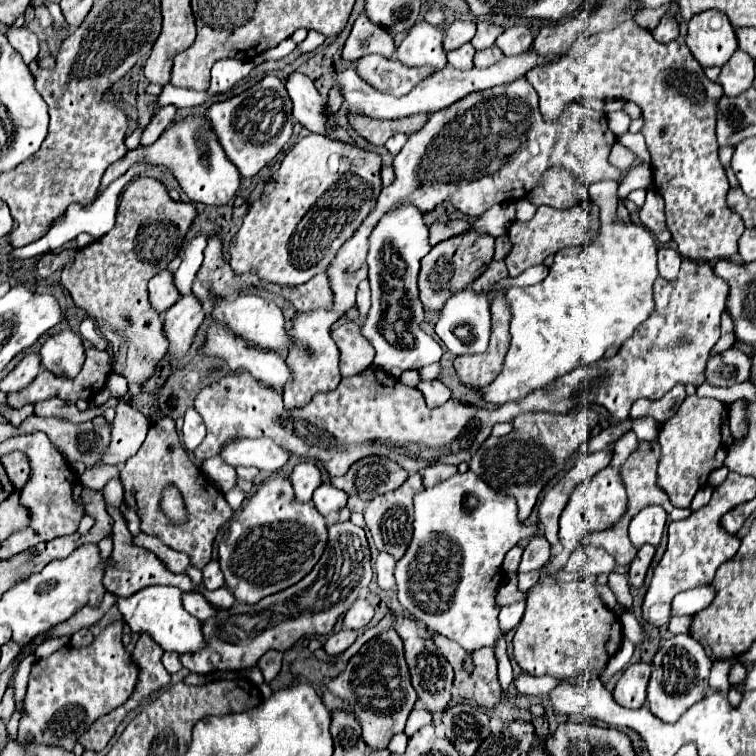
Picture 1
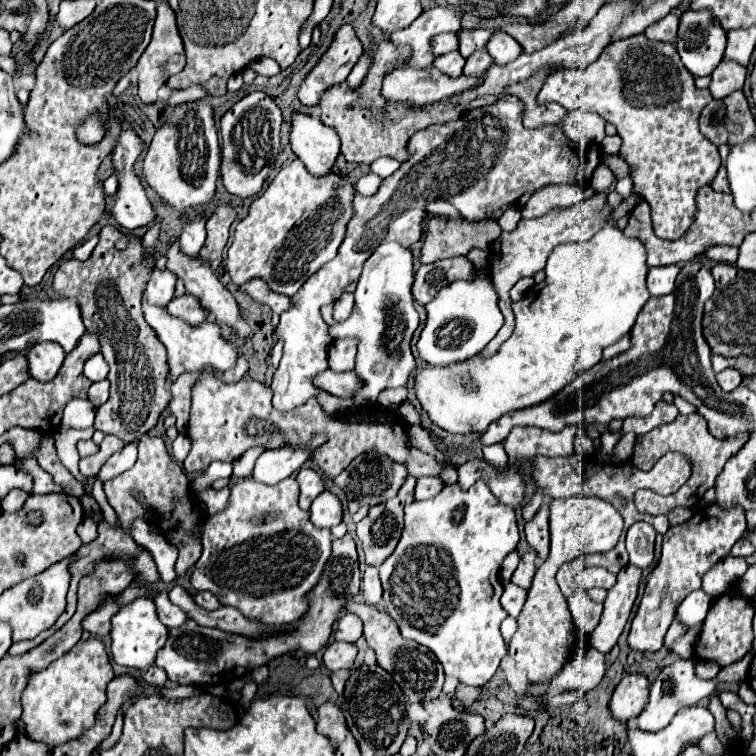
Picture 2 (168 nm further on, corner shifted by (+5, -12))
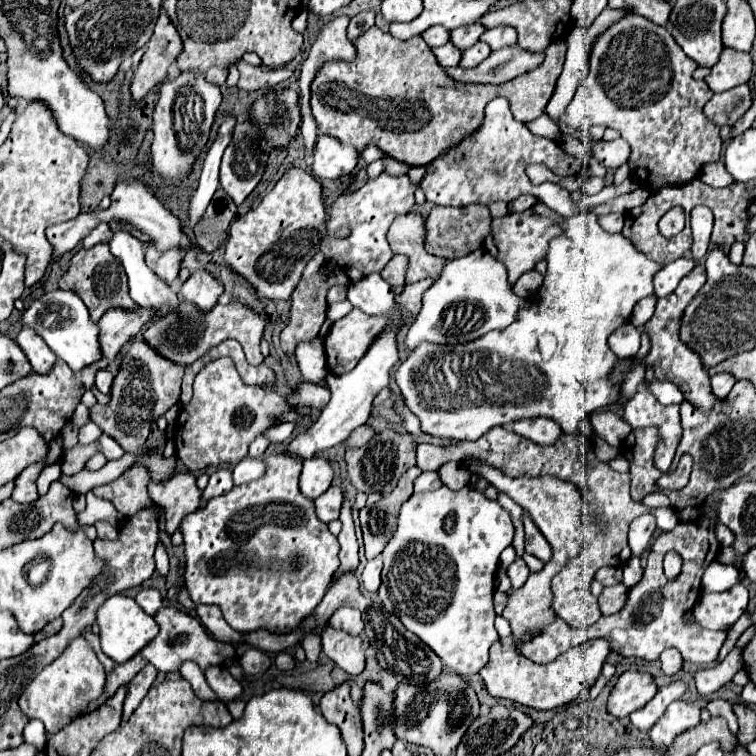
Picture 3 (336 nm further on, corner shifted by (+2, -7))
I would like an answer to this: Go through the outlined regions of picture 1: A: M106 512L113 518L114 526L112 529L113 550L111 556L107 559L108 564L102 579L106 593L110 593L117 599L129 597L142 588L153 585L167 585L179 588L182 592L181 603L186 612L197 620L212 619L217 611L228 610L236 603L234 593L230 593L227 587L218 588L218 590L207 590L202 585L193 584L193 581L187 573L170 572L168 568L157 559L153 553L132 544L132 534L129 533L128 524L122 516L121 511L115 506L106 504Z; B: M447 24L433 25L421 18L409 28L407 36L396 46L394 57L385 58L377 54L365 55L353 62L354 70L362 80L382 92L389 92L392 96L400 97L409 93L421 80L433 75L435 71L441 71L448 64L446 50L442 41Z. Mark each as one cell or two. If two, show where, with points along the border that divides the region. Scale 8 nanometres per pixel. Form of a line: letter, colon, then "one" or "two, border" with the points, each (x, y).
A: two, border (182, 593), (195, 590), (218, 610)
B: two, border (394, 56), (406, 66), (431, 66), (435, 70)

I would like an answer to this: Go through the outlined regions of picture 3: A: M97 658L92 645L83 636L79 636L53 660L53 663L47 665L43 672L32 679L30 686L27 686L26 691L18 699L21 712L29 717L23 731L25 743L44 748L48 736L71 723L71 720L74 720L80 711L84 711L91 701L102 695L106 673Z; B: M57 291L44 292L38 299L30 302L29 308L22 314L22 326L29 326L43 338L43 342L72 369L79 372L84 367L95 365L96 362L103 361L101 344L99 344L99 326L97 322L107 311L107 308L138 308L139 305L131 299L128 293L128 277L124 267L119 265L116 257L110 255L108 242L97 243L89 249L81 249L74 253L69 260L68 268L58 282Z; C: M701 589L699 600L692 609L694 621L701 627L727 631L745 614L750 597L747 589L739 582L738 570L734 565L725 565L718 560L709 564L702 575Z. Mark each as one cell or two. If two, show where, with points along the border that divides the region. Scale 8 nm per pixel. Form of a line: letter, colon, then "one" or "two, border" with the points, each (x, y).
A: two, border (29, 720), (37, 718), (44, 726), (44, 730), (48, 735)
B: two, border (59, 289), (73, 291), (86, 307), (90, 318), (96, 322)
C: two, border (739, 582), (722, 591), (702, 592)

